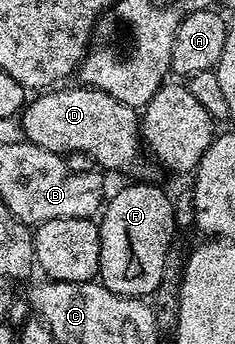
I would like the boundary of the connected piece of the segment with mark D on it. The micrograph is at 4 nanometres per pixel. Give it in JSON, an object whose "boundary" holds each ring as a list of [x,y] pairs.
{"boundary":[[[77,88],[39,92],[35,96],[38,98],[35,101],[33,98],[20,114],[21,136],[36,147],[44,147],[44,151],[88,155],[95,166],[103,170],[111,169],[114,173],[140,172],[146,161],[142,158],[144,142],[139,114],[131,105],[120,103],[120,99],[112,99],[112,95],[104,91]]]}

